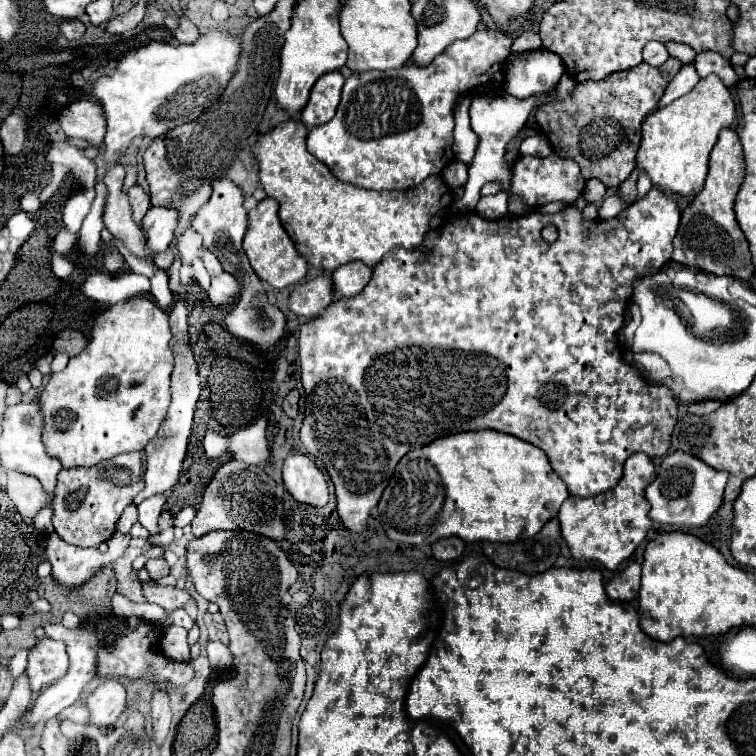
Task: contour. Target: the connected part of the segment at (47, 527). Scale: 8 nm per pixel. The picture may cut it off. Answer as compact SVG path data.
M52 505L45 506L45 508L41 509L33 519L35 528L41 530L41 532L45 532L45 534L51 534L51 532L53 532L52 516Z

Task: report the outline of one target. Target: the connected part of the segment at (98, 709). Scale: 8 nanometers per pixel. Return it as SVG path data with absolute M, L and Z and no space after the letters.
M107 678L103 684L99 684L89 696L87 706L91 712L91 724L93 726L111 726L119 718L119 714L125 710L125 686L117 678Z

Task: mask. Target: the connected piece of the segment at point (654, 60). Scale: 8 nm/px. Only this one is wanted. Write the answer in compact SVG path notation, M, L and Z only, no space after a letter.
M649 42L643 48L643 62L649 66L661 66L669 58L667 48L661 42Z

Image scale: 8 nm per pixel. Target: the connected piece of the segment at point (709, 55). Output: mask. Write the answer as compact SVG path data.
M705 50L705 52L697 54L693 66L695 66L695 70L697 70L697 74L699 74L701 78L707 78L709 74L715 72L715 74L725 82L725 86L729 86L729 88L739 82L739 76L733 72L731 62L725 60L725 58L721 58L717 52Z

